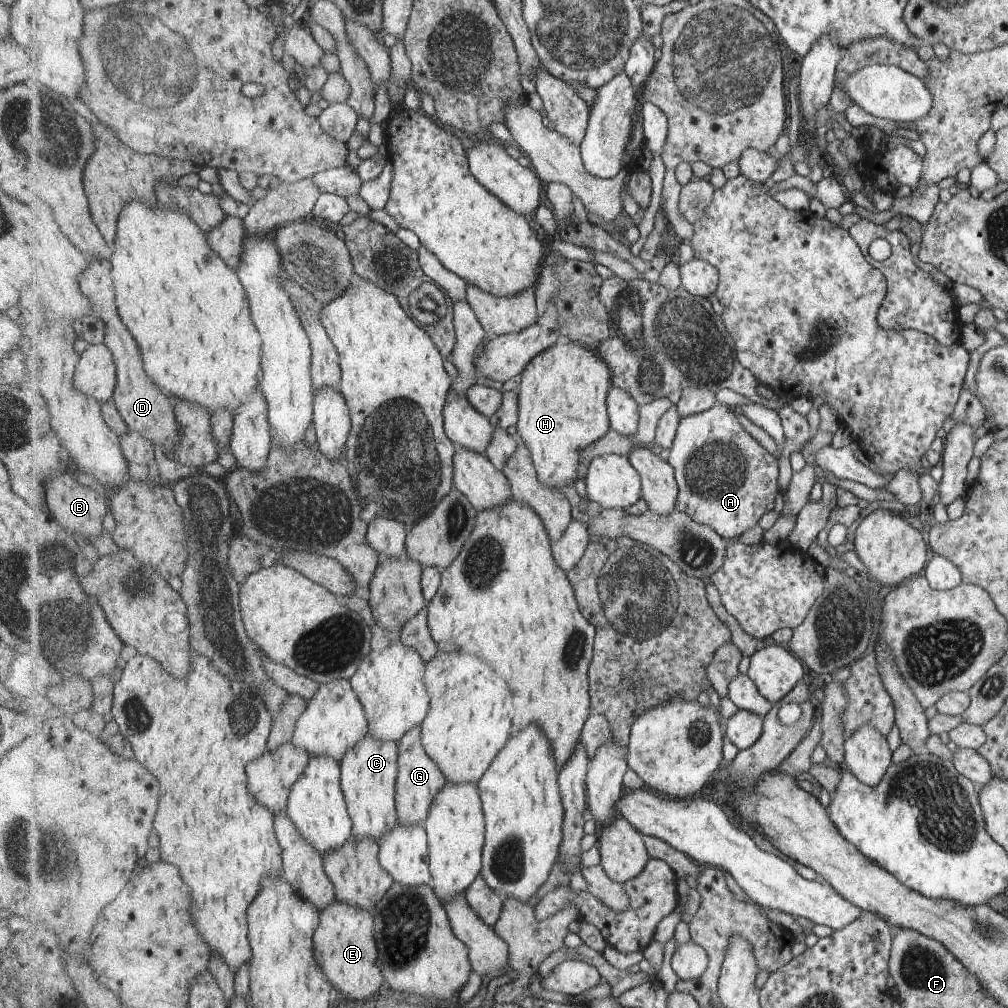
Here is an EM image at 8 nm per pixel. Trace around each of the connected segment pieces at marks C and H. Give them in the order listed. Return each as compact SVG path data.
M370 732L367 737L364 738L363 741L360 742L359 745L356 746L355 749L351 750L349 754L344 758L342 762L342 789L344 790L344 795L346 798L346 802L348 803L348 809L350 814L352 815L353 821L353 834L357 838L365 838L371 837L377 840L380 840L388 833L388 830L395 829L396 822L398 820L398 810L396 807L396 784L398 781L398 762L400 757L400 745L395 741L382 741L381 739L376 739Z
M562 339L536 356L520 376L519 420L516 437L531 451L540 481L561 490L565 484L575 482L579 476L582 452L601 440L611 429L608 411L608 392L612 388L612 372L608 362L597 350L579 341Z

